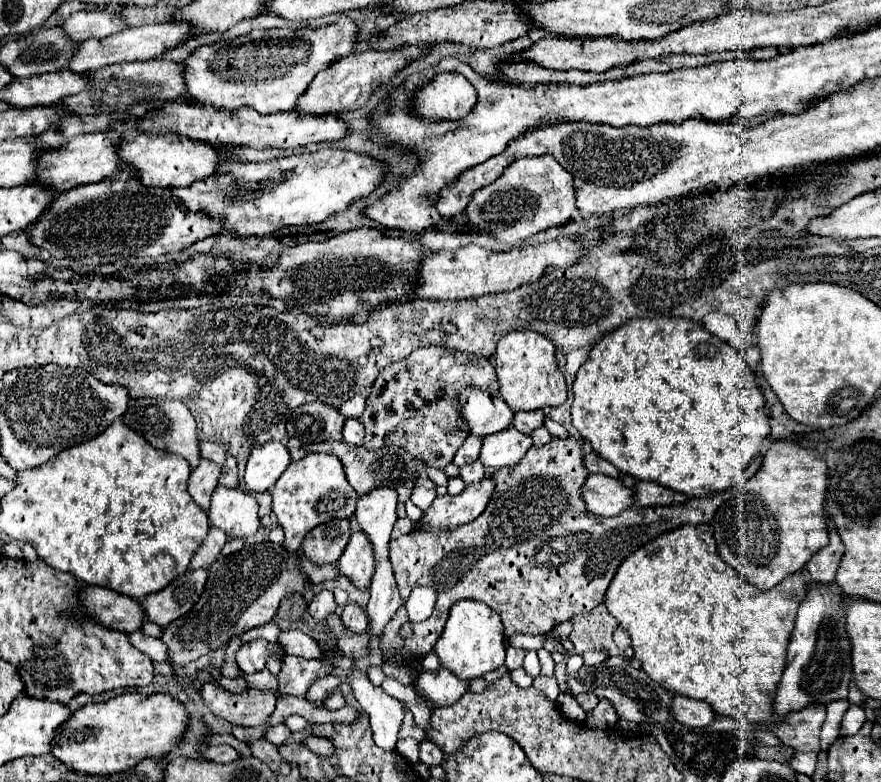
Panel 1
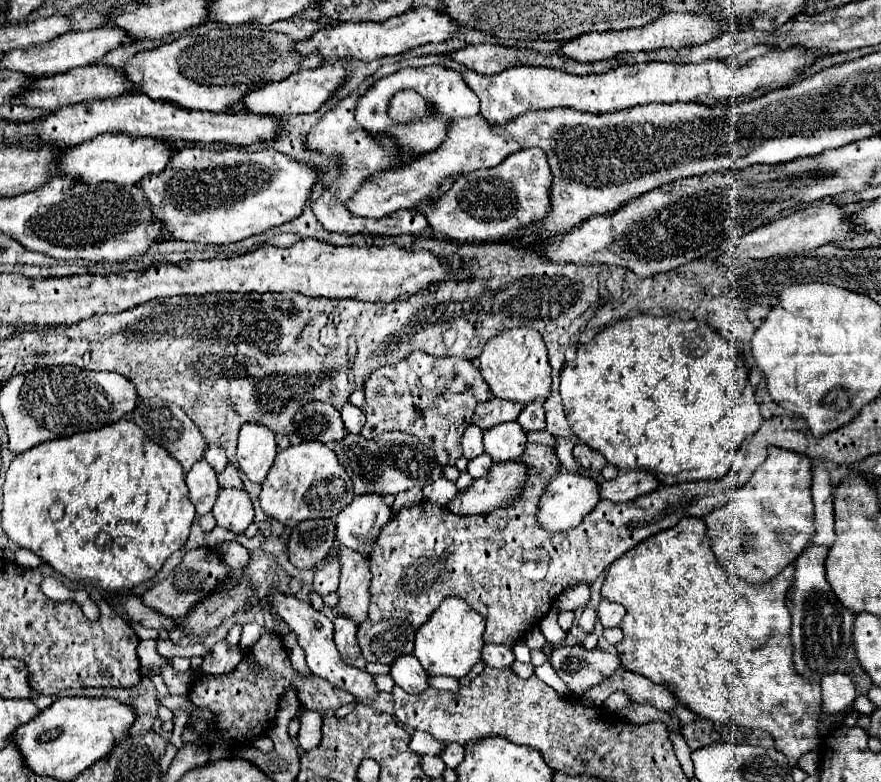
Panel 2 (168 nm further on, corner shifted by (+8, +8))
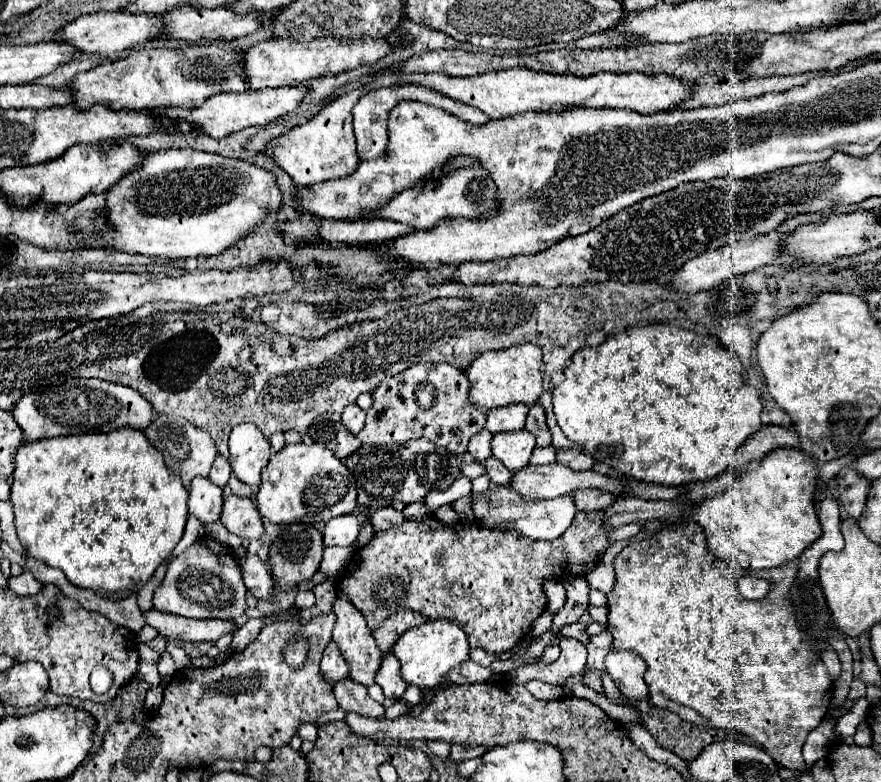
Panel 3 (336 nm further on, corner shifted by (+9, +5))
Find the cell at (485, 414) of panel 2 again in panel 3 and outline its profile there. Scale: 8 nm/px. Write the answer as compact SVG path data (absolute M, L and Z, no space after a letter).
M509 404L503 408L493 408L487 412L485 430L489 430L491 434L521 430L525 426L527 410L529 410L529 406L523 406L523 404Z

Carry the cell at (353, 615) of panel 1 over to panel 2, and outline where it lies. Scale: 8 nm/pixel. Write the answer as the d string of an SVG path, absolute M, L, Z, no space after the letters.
M338 615L334 619L334 643L340 651L340 657L352 665L352 667L366 667L366 659L360 653L358 641L356 641L356 623L352 623L350 619Z

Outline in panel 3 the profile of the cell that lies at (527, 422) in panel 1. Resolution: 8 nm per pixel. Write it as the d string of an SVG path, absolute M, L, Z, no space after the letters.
M533 404L527 414L525 430L529 430L537 438L537 446L549 446L551 444L551 432L545 424L545 410L539 404Z

